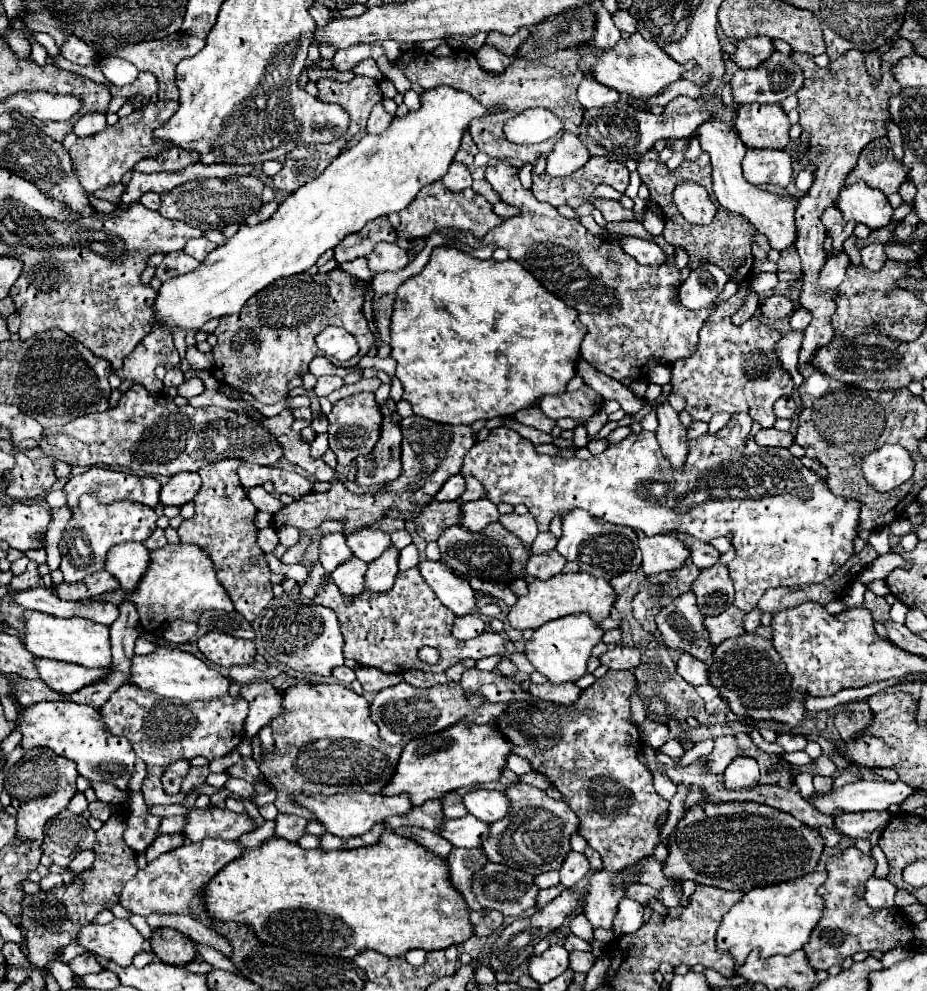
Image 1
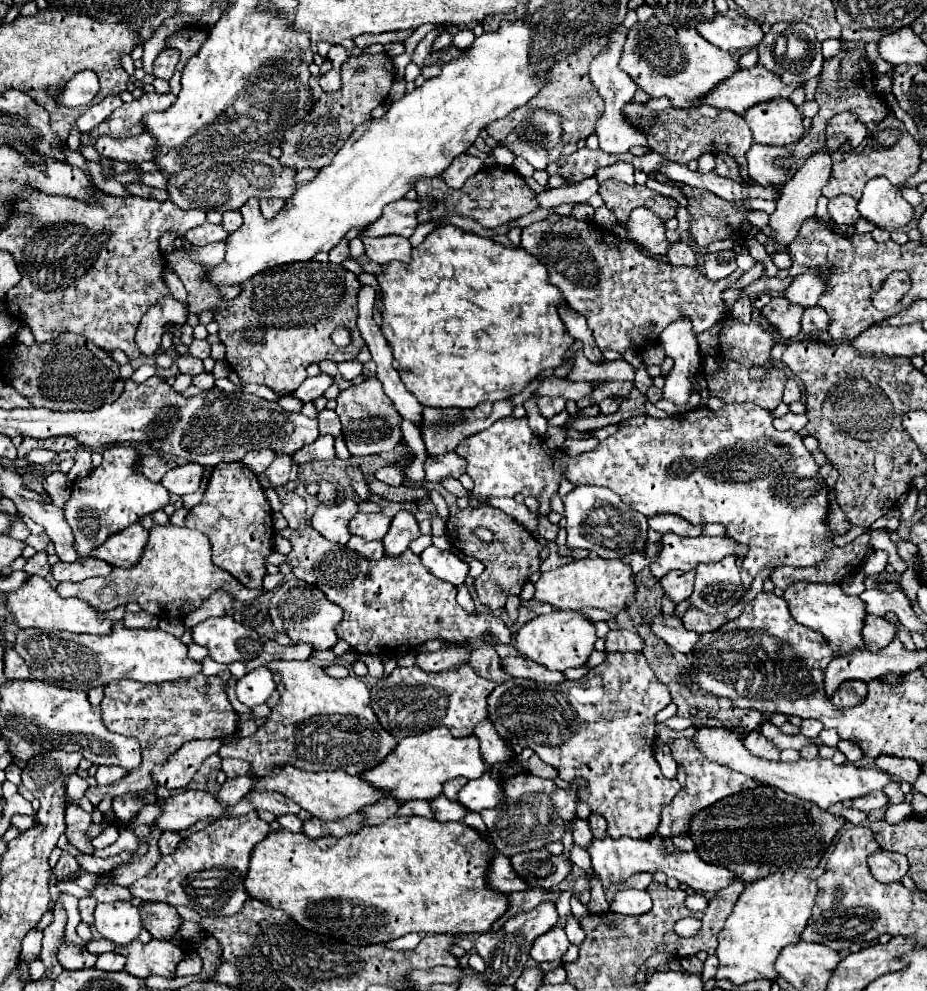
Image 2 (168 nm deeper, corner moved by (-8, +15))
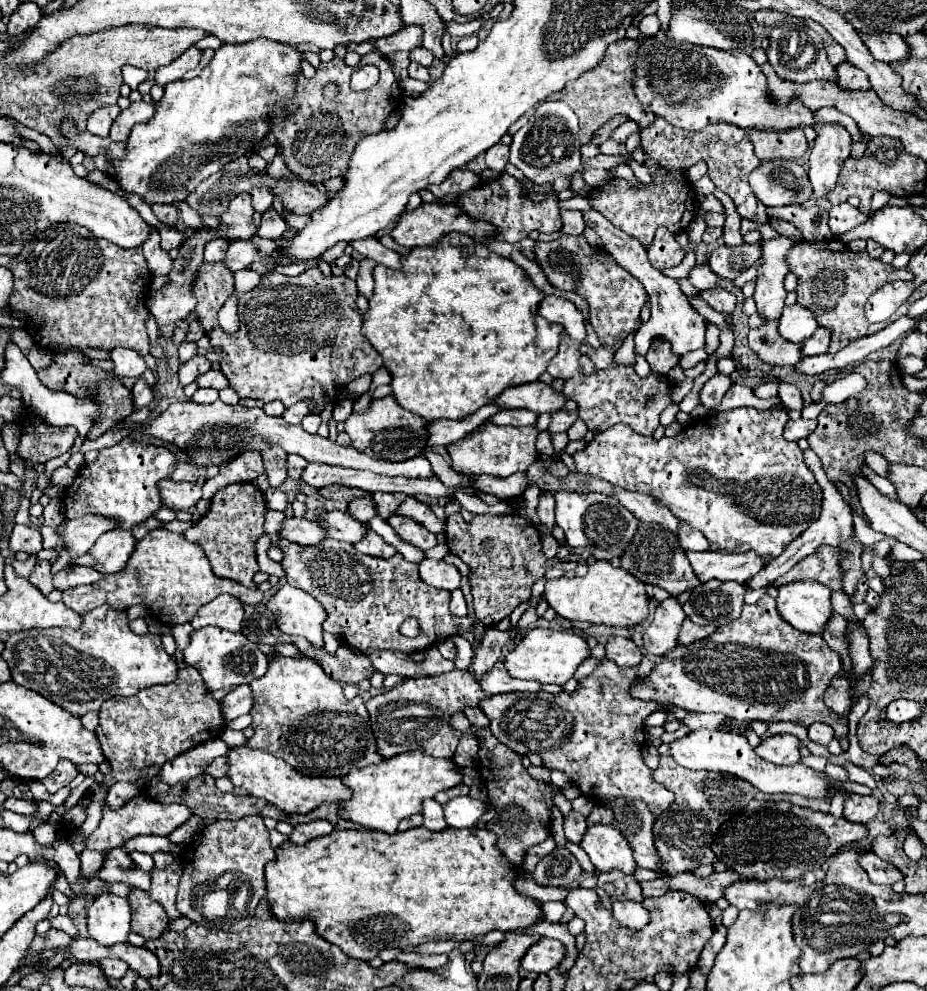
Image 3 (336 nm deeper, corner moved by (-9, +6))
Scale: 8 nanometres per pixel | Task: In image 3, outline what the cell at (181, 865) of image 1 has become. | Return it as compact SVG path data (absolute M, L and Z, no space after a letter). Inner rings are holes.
M247 816L235 822L217 820L205 826L201 834L187 846L185 872L181 874L175 900L177 910L181 912L181 916L187 916L195 924L203 924L211 930L245 930L255 914L257 902L265 894L263 868L273 858L275 852L269 842L269 830L265 828L261 816ZM225 872L233 874L233 880L229 884L231 894L217 888L217 878Z

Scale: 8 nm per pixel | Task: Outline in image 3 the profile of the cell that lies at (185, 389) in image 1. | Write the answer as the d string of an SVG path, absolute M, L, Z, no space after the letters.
M199 388L195 394L193 394L193 398L191 400L195 400L197 404L211 404L211 402L215 402L219 396L217 396L217 392L215 390L207 390L207 388Z

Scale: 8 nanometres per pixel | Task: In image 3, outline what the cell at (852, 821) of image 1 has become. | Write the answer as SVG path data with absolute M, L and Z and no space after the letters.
M851 794L851 798L845 800L845 810L843 816L851 822L859 822L865 824L867 820L871 820L879 810L879 800L873 796L859 796L859 794Z

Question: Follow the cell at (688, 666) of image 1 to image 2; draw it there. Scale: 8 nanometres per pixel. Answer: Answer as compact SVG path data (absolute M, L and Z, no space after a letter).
M676 615L654 617L654 621L650 621L650 631L680 653L690 653L690 649L698 643L698 635L686 631L682 619Z

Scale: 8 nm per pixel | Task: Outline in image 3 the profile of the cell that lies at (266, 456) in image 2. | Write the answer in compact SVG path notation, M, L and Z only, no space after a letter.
M245 452L235 456L227 466L219 470L219 474L203 484L203 498L209 500L221 486L233 484L233 482L249 482L255 480L265 472L263 458L259 452Z

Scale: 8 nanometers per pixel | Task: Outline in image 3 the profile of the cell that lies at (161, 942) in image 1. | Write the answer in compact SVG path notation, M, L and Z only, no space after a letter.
M131 888L129 894L131 904L131 928L145 940L155 940L159 934L165 934L169 928L169 916L163 910L163 906L155 900L151 900L149 892Z

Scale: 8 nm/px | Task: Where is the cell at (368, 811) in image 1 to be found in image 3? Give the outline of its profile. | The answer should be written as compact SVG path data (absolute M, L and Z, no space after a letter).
M245 746L231 748L227 752L229 758L229 772L227 776L235 786L245 788L251 796L265 798L269 804L277 806L287 814L309 814L321 804L341 804L351 798L351 790L343 786L341 778L327 778L327 776L303 776L295 768L287 766L281 758L267 754L263 750L251 750Z

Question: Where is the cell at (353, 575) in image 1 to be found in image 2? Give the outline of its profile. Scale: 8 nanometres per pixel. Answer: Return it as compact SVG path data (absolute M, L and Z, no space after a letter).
M350 537L348 547L362 553L364 557L370 557L372 561L378 561L384 557L384 545L382 541L366 541L362 537Z

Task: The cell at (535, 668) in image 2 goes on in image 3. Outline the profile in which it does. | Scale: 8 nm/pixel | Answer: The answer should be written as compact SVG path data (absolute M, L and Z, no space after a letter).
M497 662L493 666L493 670L481 678L479 684L487 696L505 694L505 692L539 692L541 690L541 684L535 680L511 678L507 674L507 668L503 666L503 662Z

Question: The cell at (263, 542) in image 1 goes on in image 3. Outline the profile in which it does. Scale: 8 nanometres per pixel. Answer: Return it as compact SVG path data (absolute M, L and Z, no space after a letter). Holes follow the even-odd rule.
M281 538L277 546L285 552L281 566L287 572L287 582L295 588L309 592L313 598L317 598L323 604L323 608L327 610L327 620L323 624L323 630L335 634L343 644L349 644L351 648L397 648L403 654L413 654L413 652L423 652L435 642L441 642L445 638L475 630L475 622L469 616L459 618L449 612L451 592L427 586L419 578L419 564L407 562L401 554L395 554L389 560L373 558L373 556L357 552L347 542L339 542L331 538L327 538L327 542L319 546L299 546L295 542L287 542L285 538ZM407 618L419 620L417 638L407 638L399 632L401 624Z

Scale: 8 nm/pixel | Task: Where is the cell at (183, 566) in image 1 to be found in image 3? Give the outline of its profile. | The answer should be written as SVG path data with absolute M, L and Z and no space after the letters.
M157 528L137 542L125 570L121 570L119 574L109 574L95 584L75 586L63 592L63 604L79 614L87 614L87 610L103 604L111 606L113 610L125 610L133 604L143 604L155 614L161 624L175 626L191 622L193 614L219 594L231 594L243 604L259 604L263 600L261 590L251 590L239 582L215 576L199 544L189 542L183 534Z

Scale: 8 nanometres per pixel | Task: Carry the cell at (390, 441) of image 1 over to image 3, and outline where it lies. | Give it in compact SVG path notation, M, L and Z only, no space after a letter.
M375 492L373 498L375 498L375 504L377 504L377 514L379 514L383 520L387 520L387 518L397 510L397 506L405 500L405 494Z

